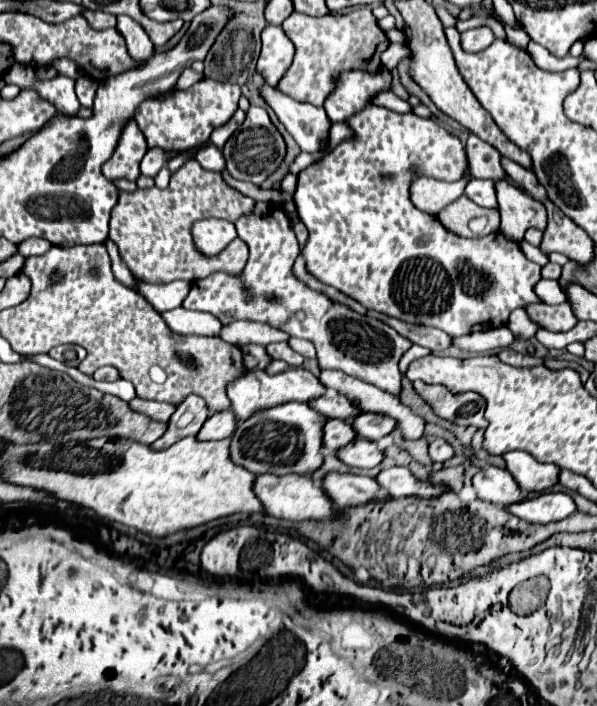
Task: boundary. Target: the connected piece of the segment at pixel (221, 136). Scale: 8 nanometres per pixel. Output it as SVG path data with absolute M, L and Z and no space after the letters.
M237 110L227 124L223 124L221 128L217 128L217 130L213 132L211 144L215 144L217 148L223 148L223 144L225 144L225 142L229 140L229 136L239 128L239 124L241 124L243 120L245 120L245 112L243 112L243 110Z

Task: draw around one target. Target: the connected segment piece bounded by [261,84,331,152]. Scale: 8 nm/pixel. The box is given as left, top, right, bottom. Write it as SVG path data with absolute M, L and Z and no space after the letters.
M267 84L261 88L261 94L277 118L285 124L287 132L291 132L301 151L317 152L327 142L331 120L323 108L305 102L301 104Z

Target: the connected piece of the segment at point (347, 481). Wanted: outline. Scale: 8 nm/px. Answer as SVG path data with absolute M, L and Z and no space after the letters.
M327 474L323 488L339 508L353 508L357 504L369 504L369 500L391 500L389 494L381 494L379 484L361 474Z

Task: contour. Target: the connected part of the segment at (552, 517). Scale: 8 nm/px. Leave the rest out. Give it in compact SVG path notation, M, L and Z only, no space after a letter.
M545 492L537 498L529 498L525 502L509 506L509 512L513 512L515 516L527 522L535 522L535 524L557 522L561 518L571 516L575 510L577 506L573 498L563 492Z

